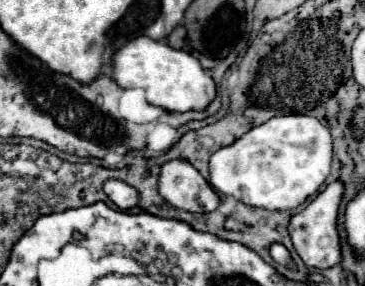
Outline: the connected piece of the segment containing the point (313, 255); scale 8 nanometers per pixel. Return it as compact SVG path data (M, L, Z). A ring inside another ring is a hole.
M333 181L327 185L325 191L321 191L301 213L291 217L289 223L289 235L293 239L295 251L299 257L305 261L307 267L317 267L317 269L327 269L331 265L331 253L341 253L341 241L339 241L339 231L337 231L337 215L339 215L339 203L343 199L345 185L343 181Z

